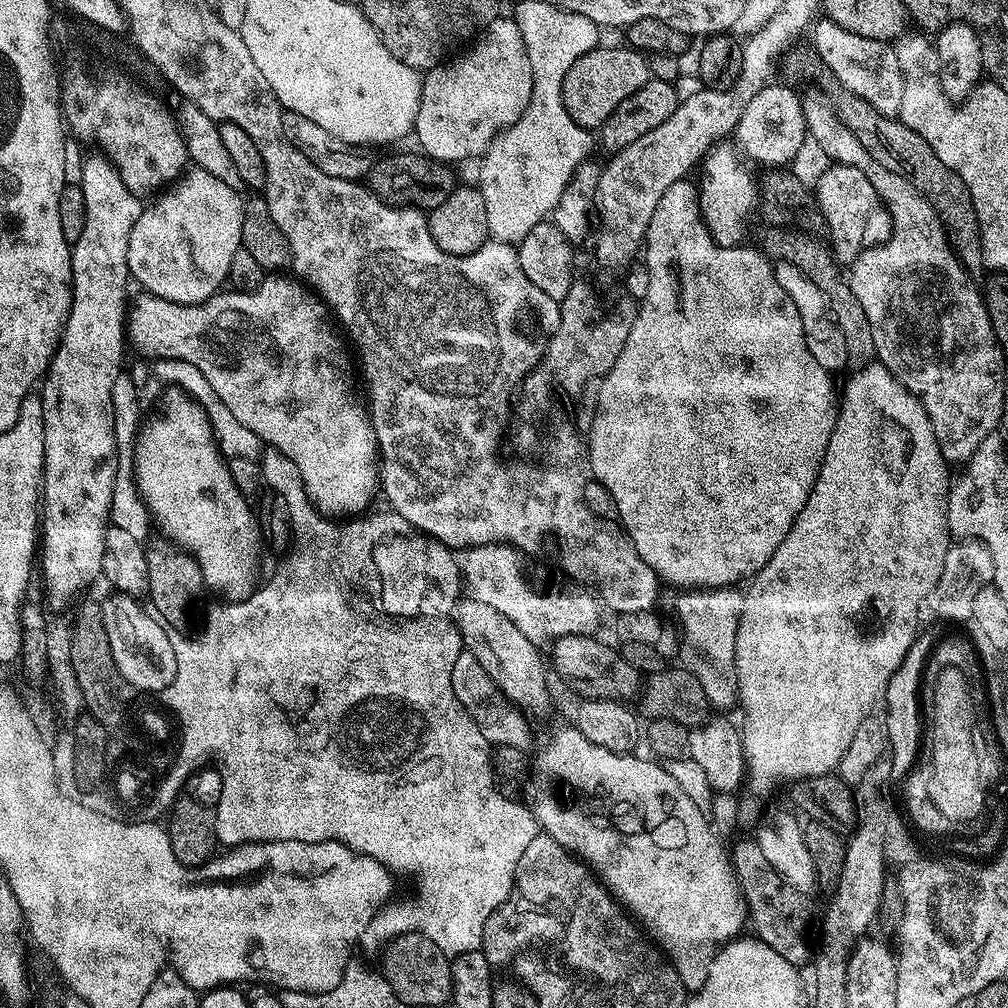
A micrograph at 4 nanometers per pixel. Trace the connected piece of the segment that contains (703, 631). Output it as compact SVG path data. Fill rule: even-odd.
M729 586L715 590L688 590L680 595L684 596L676 600L676 616L689 642L696 648L704 648L708 660L698 668L706 698L713 709L728 708L738 698L738 685L730 673L736 666L736 635L742 618L744 592Z

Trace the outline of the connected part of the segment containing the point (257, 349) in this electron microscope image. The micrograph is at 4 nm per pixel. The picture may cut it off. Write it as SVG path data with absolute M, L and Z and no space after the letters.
M284 274L269 275L253 292L238 292L224 290L210 297L202 304L178 304L163 300L157 296L140 294L130 304L130 319L126 324L126 336L144 352L149 352L152 358L180 359L193 363L202 372L203 377L210 382L218 398L226 404L227 409L242 422L243 426L252 430L257 438L269 448L277 448L286 458L294 462L300 471L302 482L308 491L312 503L324 514L330 512L360 512L372 500L372 495L378 492L378 453L376 451L376 435L372 429L371 419L365 405L356 401L356 392L352 389L352 380L348 377L348 360L340 356L340 340L332 333L332 328L327 324L330 313L323 300L315 291L306 291L303 283L295 279L287 280Z

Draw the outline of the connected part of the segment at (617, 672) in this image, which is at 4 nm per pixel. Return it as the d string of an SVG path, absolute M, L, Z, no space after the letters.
M595 635L587 636L564 636L563 639L557 641L556 648L559 648L559 651L556 654L556 668L560 671L560 676L577 692L577 697L586 699L586 700L619 700L621 702L632 702L632 699L639 697L642 692L642 673L638 670L634 670L634 666L630 666L630 662L626 662L626 658L620 656L619 651L614 647L611 648L608 644L603 644L600 640L595 640L597 637Z

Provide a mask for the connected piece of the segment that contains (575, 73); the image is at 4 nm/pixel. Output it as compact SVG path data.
M598 46L582 54L582 58L578 58L578 62L566 70L566 78L562 82L562 98L570 118L574 118L578 126L589 130L599 130L606 118L618 110L619 104L626 102L630 94L642 90L642 86L652 79L652 66L645 53L627 46L604 47Z

